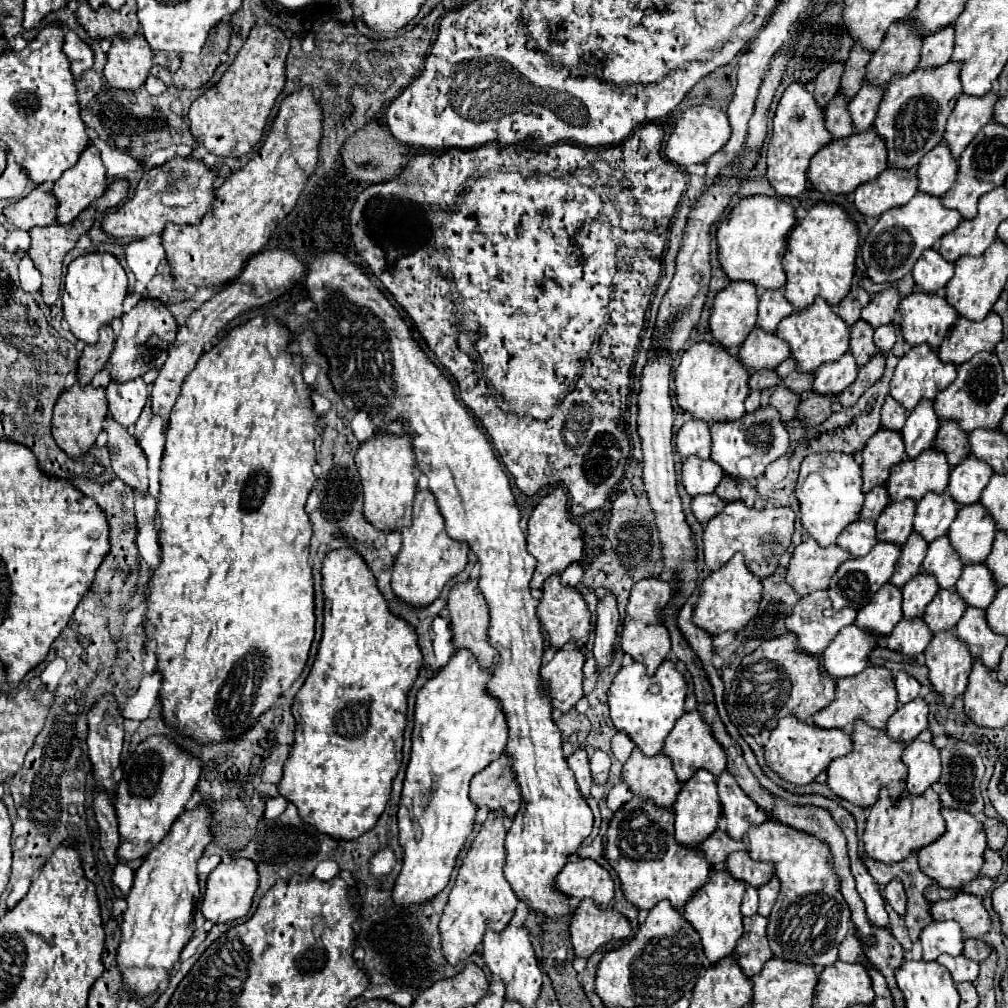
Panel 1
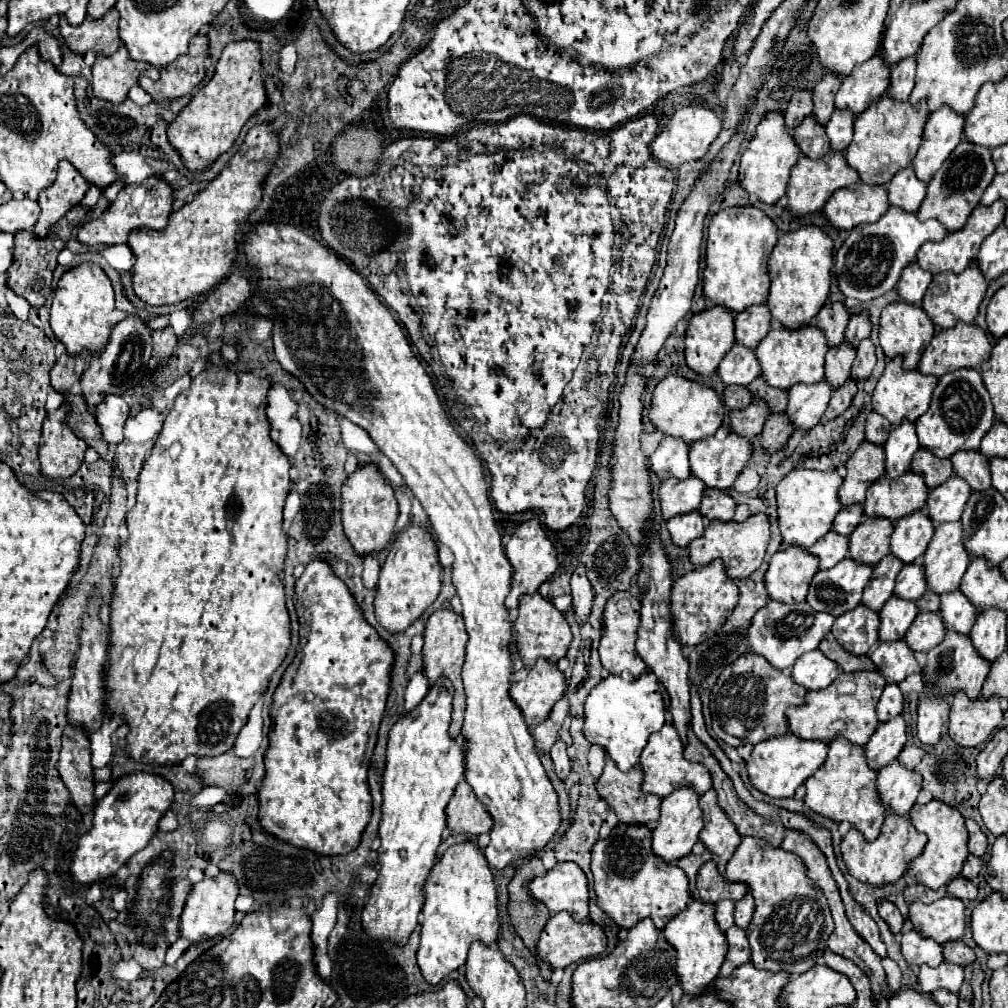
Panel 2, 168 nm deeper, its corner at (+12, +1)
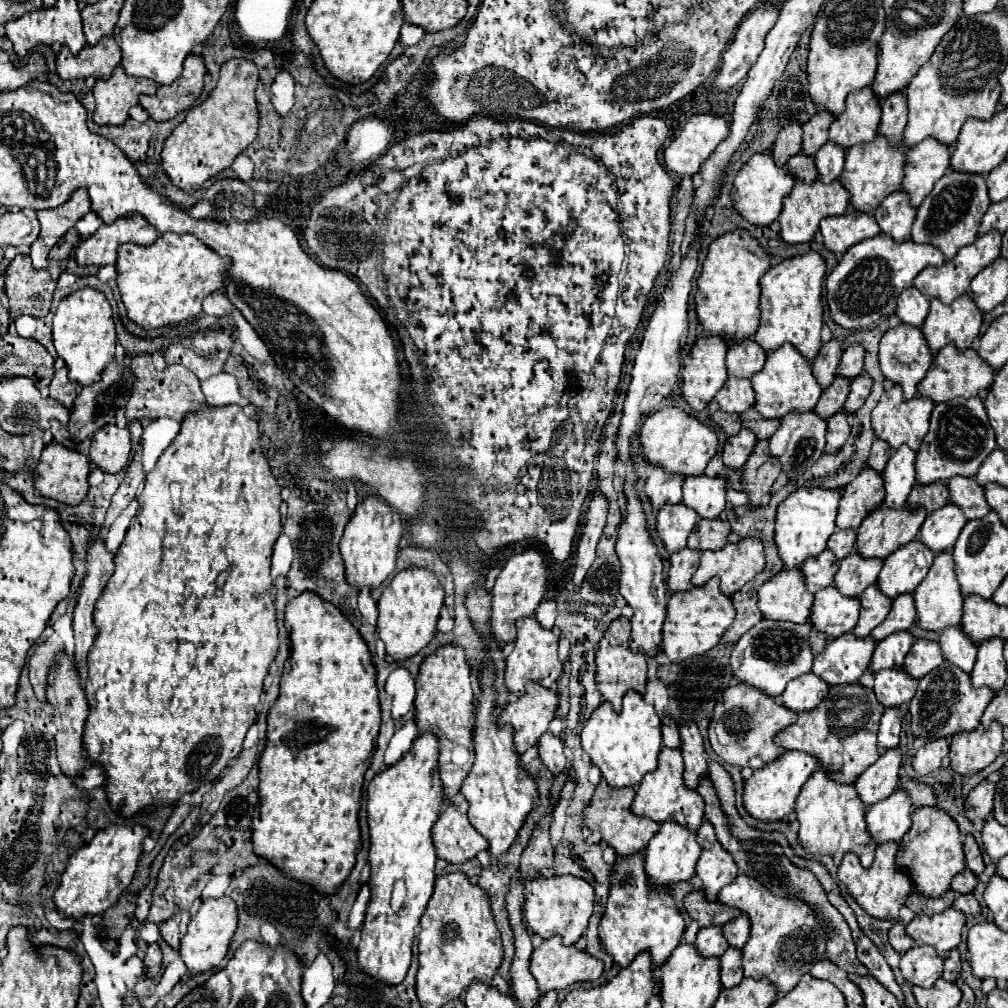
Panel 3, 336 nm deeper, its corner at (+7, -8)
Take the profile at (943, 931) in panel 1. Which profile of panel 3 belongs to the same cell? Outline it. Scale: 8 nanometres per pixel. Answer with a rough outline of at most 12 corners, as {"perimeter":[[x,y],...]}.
{"perimeter":[[930,945],[902,955],[908,983],[932,987],[942,975],[942,957]]}

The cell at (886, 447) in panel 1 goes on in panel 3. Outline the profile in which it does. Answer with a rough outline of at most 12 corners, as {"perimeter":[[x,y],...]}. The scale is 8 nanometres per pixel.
{"perimeter":[[862,469],[842,489],[836,525],[856,529],[884,501],[882,475]]}

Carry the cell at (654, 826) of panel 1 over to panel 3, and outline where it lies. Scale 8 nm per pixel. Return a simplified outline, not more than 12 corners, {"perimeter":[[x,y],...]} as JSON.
{"perimeter":[[642,853],[616,857],[598,931],[622,967],[662,965],[684,917],[670,889],[648,889]]}

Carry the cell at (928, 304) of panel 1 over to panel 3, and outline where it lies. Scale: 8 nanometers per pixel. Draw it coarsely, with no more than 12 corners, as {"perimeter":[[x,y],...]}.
{"perimeter":[[914,325],[888,329],[878,357],[884,377],[906,399],[932,363],[928,341]]}

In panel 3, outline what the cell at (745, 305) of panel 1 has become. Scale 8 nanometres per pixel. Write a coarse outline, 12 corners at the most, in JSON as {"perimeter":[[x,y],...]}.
{"perimeter":[[702,335],[682,367],[682,395],[704,409],[728,379],[728,345]]}

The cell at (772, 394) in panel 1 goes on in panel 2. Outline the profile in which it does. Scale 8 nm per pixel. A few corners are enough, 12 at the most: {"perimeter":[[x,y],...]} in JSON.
{"perimeter":[[749,404],[729,414],[729,430],[743,438],[759,436],[767,404]]}

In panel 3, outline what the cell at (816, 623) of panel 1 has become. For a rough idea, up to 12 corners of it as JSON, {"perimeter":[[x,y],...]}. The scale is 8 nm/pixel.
{"perimeter":[[762,619],[732,673],[768,695],[812,669],[812,623]]}

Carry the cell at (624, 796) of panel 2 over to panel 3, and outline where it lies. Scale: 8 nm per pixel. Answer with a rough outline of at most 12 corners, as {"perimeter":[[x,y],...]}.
{"perimeter":[[598,783],[584,827],[618,855],[644,849],[660,825],[630,811],[634,787]]}

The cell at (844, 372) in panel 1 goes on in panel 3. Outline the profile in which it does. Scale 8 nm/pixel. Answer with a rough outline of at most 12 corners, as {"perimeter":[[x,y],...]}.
{"perimeter":[[788,413],[770,453],[790,479],[824,453],[826,419]]}

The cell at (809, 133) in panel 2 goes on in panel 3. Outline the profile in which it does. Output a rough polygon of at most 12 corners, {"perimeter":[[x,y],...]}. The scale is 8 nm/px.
{"perimeter":[[796,153],[788,163],[794,177],[812,183],[818,179],[814,157]]}

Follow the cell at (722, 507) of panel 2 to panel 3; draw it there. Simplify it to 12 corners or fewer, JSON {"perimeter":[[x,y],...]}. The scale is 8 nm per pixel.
{"perimeter":[[700,519],[688,537],[690,549],[720,549],[728,521]]}

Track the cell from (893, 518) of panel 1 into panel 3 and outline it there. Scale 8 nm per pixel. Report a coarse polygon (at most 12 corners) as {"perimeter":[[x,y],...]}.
{"perimeter":[[860,553],[840,561],[834,585],[858,597],[870,587],[884,561],[864,561]]}

